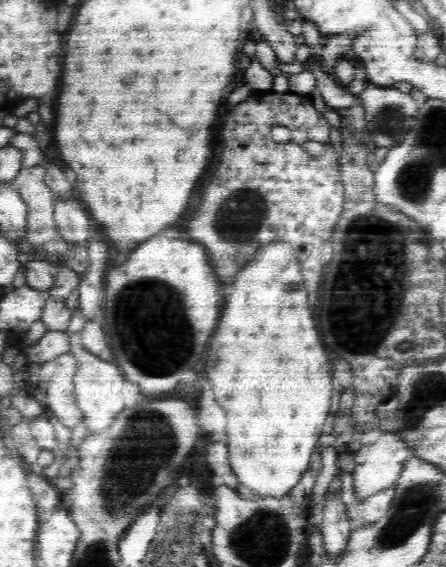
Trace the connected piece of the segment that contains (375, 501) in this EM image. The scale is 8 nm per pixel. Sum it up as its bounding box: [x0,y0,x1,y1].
[335,469,396,525]

